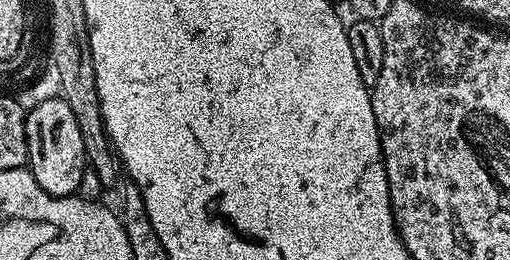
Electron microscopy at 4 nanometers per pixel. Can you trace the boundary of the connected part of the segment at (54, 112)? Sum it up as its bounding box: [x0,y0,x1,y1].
[26,98,87,196]

